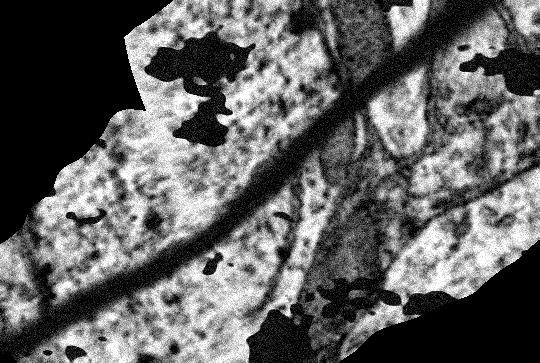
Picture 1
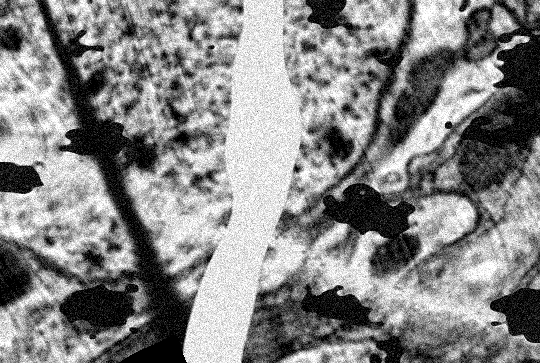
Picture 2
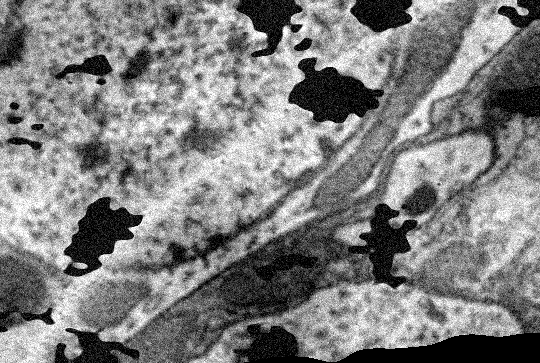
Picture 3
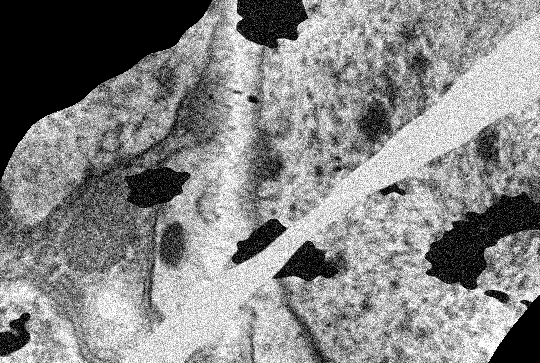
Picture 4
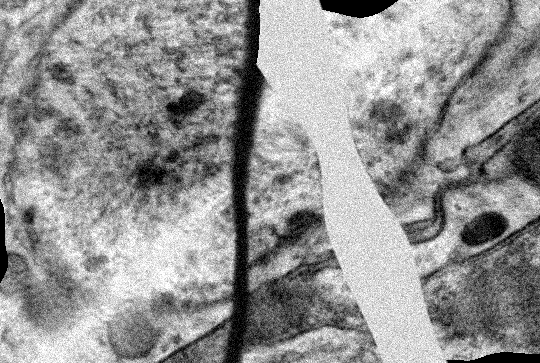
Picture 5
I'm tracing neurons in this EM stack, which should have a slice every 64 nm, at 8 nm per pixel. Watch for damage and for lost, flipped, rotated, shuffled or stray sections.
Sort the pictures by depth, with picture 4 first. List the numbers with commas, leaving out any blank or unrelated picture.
4, 5, 2, 3, 1

